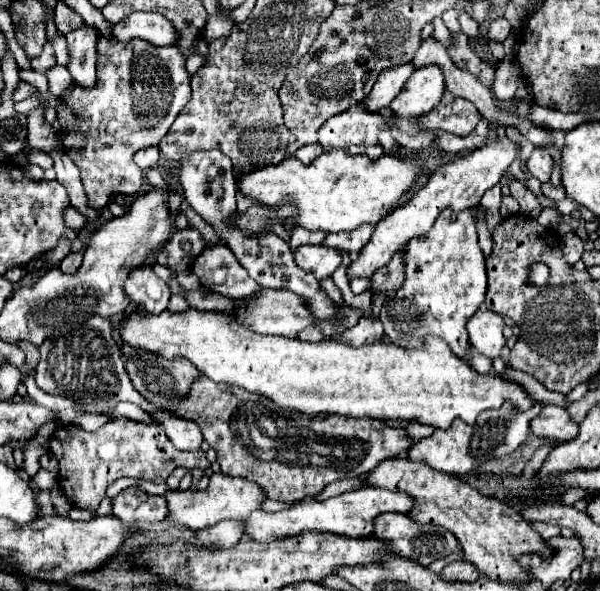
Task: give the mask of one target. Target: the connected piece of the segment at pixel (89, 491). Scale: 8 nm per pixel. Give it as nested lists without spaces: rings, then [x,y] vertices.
[[[114,419],[100,427],[94,433],[84,431],[78,425],[66,425],[52,433],[50,437],[50,451],[60,463],[58,471],[58,485],[70,503],[78,509],[96,511],[98,503],[106,495],[106,487],[116,481],[118,477],[138,477],[154,483],[166,483],[168,475],[176,467],[186,469],[208,469],[210,461],[206,459],[204,451],[188,453],[180,451],[172,445],[164,429],[158,425],[144,425],[130,419]]]

